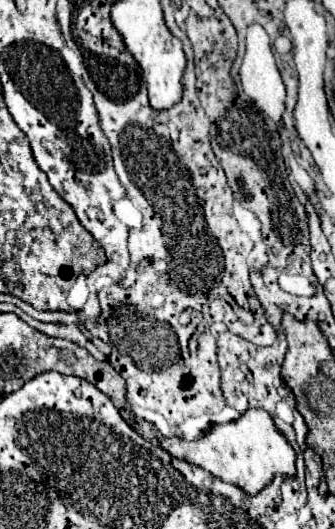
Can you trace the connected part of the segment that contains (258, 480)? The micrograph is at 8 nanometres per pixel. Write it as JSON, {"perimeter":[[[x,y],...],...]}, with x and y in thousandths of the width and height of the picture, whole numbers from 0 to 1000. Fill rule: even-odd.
{"perimeter":[[[767,771],[737,775],[719,790],[678,802],[636,802],[600,828],[552,832],[552,828],[487,828],[493,836],[469,836],[487,851],[516,858],[522,866],[576,873],[636,900],[666,904],[672,911],[713,915],[737,934],[767,934],[785,926],[815,896],[875,900],[881,896],[881,851],[857,839],[857,832],[827,817],[809,786]]]}

